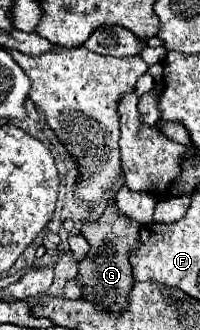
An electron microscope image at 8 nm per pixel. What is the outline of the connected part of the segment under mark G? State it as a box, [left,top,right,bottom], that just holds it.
[76,202,140,314]

